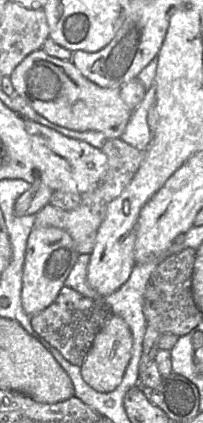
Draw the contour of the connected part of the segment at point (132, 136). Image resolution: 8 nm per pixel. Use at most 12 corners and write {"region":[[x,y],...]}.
{"region":[[155,81],[132,112],[121,140],[146,151],[148,115],[156,104]]}

